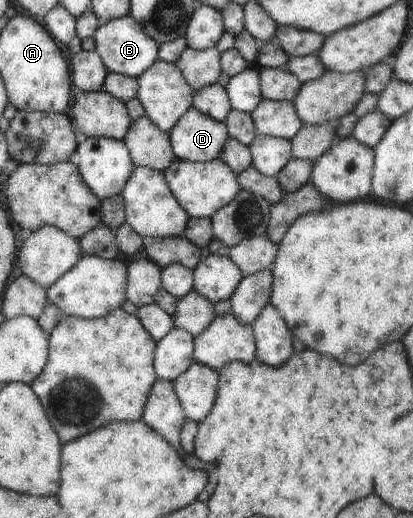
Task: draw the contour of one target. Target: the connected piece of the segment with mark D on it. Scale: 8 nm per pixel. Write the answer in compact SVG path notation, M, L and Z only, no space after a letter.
M193 106L170 130L173 153L187 161L217 159L229 140L228 125Z

